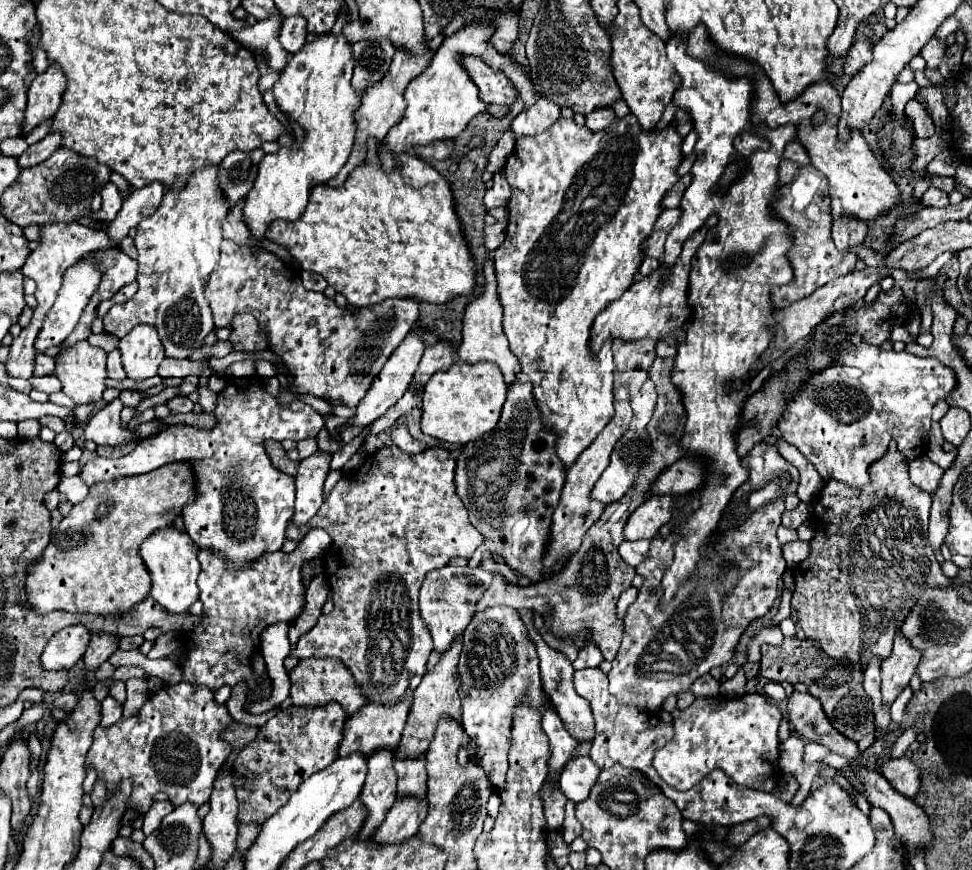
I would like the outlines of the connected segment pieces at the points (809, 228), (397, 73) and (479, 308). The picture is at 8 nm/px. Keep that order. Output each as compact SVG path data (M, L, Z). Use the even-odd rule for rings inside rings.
M821 182L821 190L815 196L815 204L821 208L821 220L809 220L805 212L797 212L791 206L791 194L789 194L789 186L781 186L779 188L779 200L775 202L775 212L779 218L793 218L791 220L791 228L793 228L793 236L795 236L795 246L789 252L789 260L795 272L793 282L789 282L787 286L779 286L773 288L773 302L777 308L785 308L809 294L813 294L817 288L821 288L823 284L831 282L833 278L845 276L849 272L855 270L855 264L859 260L859 256L855 254L839 254L837 248L833 246L831 240L831 222L829 222L829 192L827 192L827 182Z
M395 54L395 56L393 56L391 70L389 70L389 74L383 78L383 82L379 82L377 86L369 88L369 90L363 94L361 106L359 106L359 110L357 110L357 114L355 114L355 118L357 118L357 134L355 134L353 152L351 152L347 164L345 164L345 166L341 168L341 172L337 174L337 178L333 178L333 180L327 182L329 186L341 186L357 166L365 164L365 160L367 160L367 140L369 140L369 138L383 140L383 138L387 136L387 132L401 122L401 116L403 116L403 112L405 112L405 98L403 98L405 88L407 88L407 84L409 84L413 78L417 78L417 76L427 68L429 60L431 60L431 56L427 56L427 58L409 58L407 54L405 54L405 56L403 56L403 54Z
M485 262L483 274L485 274L487 286L485 286L483 296L477 298L475 302L471 302L465 308L465 316L463 316L463 342L461 342L461 348L459 348L457 354L459 354L459 358L463 362L469 362L469 364L473 364L477 360L489 360L489 362L497 364L501 368L501 374L505 376L505 382L513 384L515 376L519 374L519 362L511 354L509 342L507 342L507 338L503 334L503 328L501 328L503 310L501 310L501 304L499 304L499 298L497 298L497 280L495 280L493 262Z

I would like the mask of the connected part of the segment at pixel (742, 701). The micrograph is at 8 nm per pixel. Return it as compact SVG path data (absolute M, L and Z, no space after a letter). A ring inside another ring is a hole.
M749 692L729 702L697 698L675 720L675 738L655 754L653 766L669 786L679 790L695 786L703 774L721 768L741 786L771 792L781 778L777 768L781 720L779 706L759 692Z

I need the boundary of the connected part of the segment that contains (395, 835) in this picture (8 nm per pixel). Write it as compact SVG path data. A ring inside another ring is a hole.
M401 798L393 804L393 808L389 810L387 818L383 820L383 824L377 828L377 832L373 834L373 840L377 844L403 844L407 838L413 838L421 826L421 822L425 820L425 800L417 800L417 798Z

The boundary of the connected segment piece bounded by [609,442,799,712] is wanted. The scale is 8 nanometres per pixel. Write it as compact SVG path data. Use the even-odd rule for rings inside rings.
M765 442L757 444L743 458L743 466L749 470L747 482L737 488L725 508L719 528L705 548L705 558L699 570L677 590L669 604L659 608L659 598L663 594L661 578L673 560L671 544L675 538L653 538L645 562L637 566L637 574L641 574L645 582L639 588L637 600L625 614L623 642L609 672L609 692L619 704L637 706L641 712L657 712L669 694L691 690L693 682L701 678L701 666L703 674L707 674L717 666L717 658L719 666L727 664L751 620L765 616L773 608L777 584L785 572L777 528L781 526L781 516L785 512L783 498L797 490L799 472L779 454L777 446ZM771 482L777 484L775 498L753 508L749 496L755 490L767 488ZM745 548L749 548L749 554L743 554ZM727 562L733 562L737 568L721 574L721 568ZM717 576L721 576L719 582ZM663 668L669 668L669 672Z

